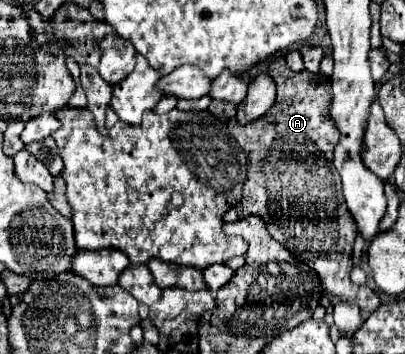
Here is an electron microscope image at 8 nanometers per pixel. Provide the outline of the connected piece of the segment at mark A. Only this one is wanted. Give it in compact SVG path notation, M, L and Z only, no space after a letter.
M282 57L274 59L268 67L270 77L276 83L276 103L256 119L254 123L240 125L236 119L228 121L228 129L232 137L240 143L248 157L248 181L244 185L244 197L238 203L238 207L232 207L224 219L226 221L238 221L248 215L262 217L264 223L268 225L270 235L280 241L298 261L304 261L310 269L314 269L324 285L324 295L336 297L336 303L356 303L362 309L364 319L372 315L372 311L380 305L380 297L374 293L374 303L370 299L370 293L366 297L366 291L362 287L354 285L350 281L350 271L352 271L352 247L354 247L354 237L358 233L356 223L352 215L348 215L348 207L344 207L344 197L340 191L340 177L338 171L332 165L332 151L336 145L336 127L332 119L328 119L328 103L330 103L330 85L318 81L316 77L308 71L292 73Z

